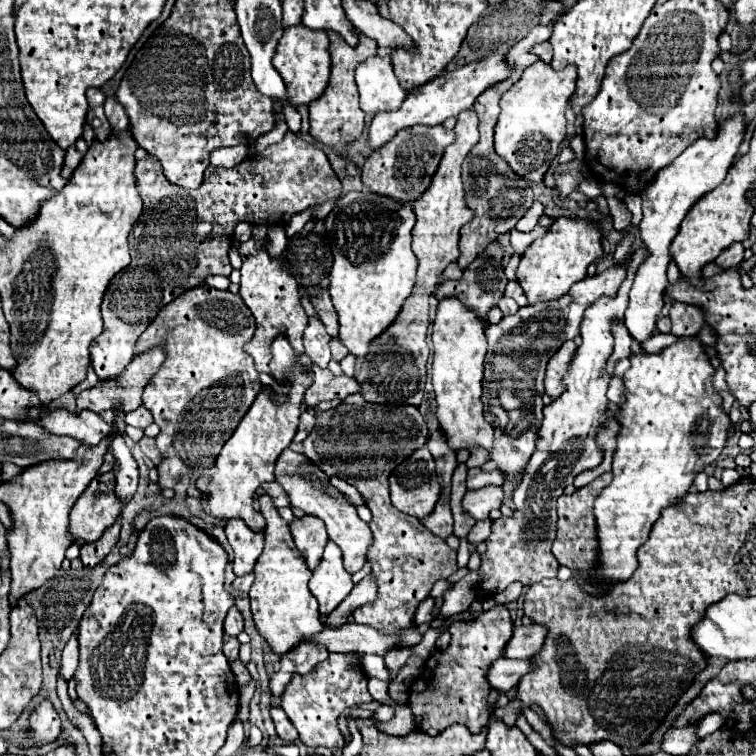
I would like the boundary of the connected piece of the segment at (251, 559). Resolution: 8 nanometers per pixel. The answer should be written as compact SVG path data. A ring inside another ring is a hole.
M240 518L230 520L226 526L228 542L234 550L234 574L244 576L254 570L254 564L264 548L262 532L252 532Z

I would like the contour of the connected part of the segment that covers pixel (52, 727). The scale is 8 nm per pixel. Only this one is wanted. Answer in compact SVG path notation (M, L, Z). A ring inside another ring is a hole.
M44 700L30 716L30 736L36 738L34 748L44 748L50 742L54 742L60 734L60 716L50 704L50 700Z

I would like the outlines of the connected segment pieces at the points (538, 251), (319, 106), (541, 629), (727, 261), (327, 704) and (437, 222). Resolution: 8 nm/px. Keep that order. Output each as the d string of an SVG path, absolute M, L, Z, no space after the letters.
M558 218L552 224L552 228L546 232L546 236L542 240L534 240L520 258L516 280L524 288L528 302L536 304L536 302L556 300L564 296L574 282L586 278L588 264L602 256L600 238L602 238L600 230L586 220Z
M328 34L330 36L330 54L332 54L332 76L330 76L330 86L326 92L314 100L308 110L310 110L310 136L326 146L330 146L340 158L348 156L348 146L358 140L364 132L364 112L358 106L358 88L354 82L354 70L360 62L376 54L376 42L372 38L362 36L360 44L356 48L346 46L338 38L338 34Z
M530 624L530 626L516 626L514 636L504 648L506 658L532 658L542 650L546 642L546 626Z
M736 242L716 258L716 264L720 268L732 268L732 266L742 262L742 254L744 254L744 246L740 242Z
M330 654L328 660L314 666L310 674L294 676L286 686L286 692L280 698L282 710L288 714L290 722L300 734L300 740L308 748L326 746L326 748L342 748L346 746L346 738L338 728L340 714L350 708L350 704L372 702L368 692L368 676L358 668L360 658L356 654Z
M464 110L458 114L458 124L454 128L456 132L456 142L446 148L444 158L440 162L438 172L432 178L430 188L414 202L414 214L416 214L416 224L412 228L412 250L418 258L418 266L442 266L444 268L450 262L458 260L458 238L460 238L460 228L462 224L470 222L472 210L464 206L464 188L462 188L462 176L460 176L460 166L466 158L466 154L472 150L472 146L478 142L478 118L474 110Z

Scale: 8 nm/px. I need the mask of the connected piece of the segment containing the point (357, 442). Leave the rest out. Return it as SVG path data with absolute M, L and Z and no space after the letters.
M342 402L334 410L328 410L328 412L316 410L316 414L318 414L318 418L316 418L314 430L304 440L302 454L310 462L318 464L320 470L324 470L328 476L344 478L348 484L356 486L358 492L362 494L366 506L372 512L372 522L370 522L372 546L370 546L366 558L370 562L372 576L374 576L376 586L378 586L378 598L372 604L364 604L364 606L356 608L352 616L358 624L372 626L376 630L382 630L384 634L398 632L398 630L414 624L412 622L414 612L416 612L418 604L430 594L434 582L444 580L458 570L456 552L450 550L442 538L438 538L430 530L426 530L426 526L418 518L410 518L410 516L402 514L390 502L390 484L388 484L390 470L394 470L394 466L398 466L414 450L418 450L426 444L426 438L428 438L426 420L416 406L392 406L392 404L368 404L368 402L362 406Z

